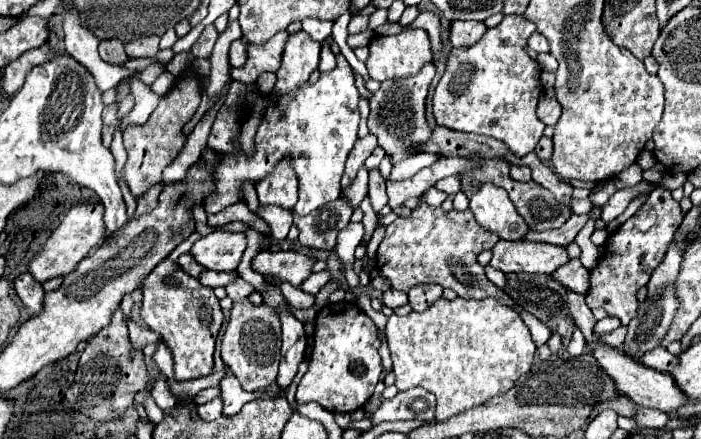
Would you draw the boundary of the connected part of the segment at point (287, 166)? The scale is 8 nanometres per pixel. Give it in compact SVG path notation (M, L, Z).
M290 160L276 164L274 172L256 184L260 206L276 204L284 210L292 210L298 200L298 182Z

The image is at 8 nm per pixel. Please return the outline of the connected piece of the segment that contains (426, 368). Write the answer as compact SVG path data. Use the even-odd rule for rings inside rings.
M440 298L424 312L412 312L408 316L392 314L386 324L386 340L392 354L392 372L396 374L396 388L408 390L422 386L436 396L436 420L448 420L450 416L484 404L484 400L508 392L516 380L532 366L536 344L528 326L522 322L514 308L498 304L498 300L446 300Z

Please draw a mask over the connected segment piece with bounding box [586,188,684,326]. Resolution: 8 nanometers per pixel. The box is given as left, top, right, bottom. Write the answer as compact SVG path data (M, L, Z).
M654 190L648 194L648 200L638 208L638 212L626 220L612 236L606 240L606 252L602 254L598 266L590 274L590 290L586 294L588 308L604 308L610 316L616 316L622 326L626 326L638 308L636 292L646 286L652 270L660 264L666 254L666 248L684 218L680 204L672 198L670 190Z

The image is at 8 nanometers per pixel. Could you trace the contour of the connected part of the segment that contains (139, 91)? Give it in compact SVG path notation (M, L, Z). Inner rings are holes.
M132 80L130 90L132 90L132 94L134 94L136 104L134 104L134 108L124 116L124 120L122 120L122 124L120 124L120 130L126 130L130 124L144 124L144 122L148 120L148 116L154 112L156 104L160 102L160 96L154 94L154 92L150 90L150 86L142 84L140 80Z

